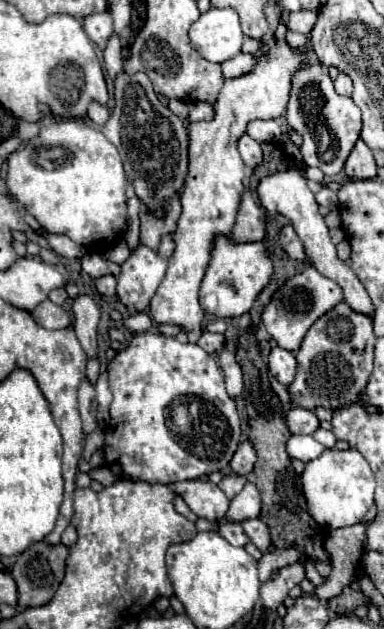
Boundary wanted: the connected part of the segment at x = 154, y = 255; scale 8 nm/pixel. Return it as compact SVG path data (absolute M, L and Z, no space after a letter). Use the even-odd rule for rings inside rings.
M167 235L159 251L151 251L143 245L121 265L117 279L117 297L129 313L141 313L149 307L157 287L165 275L167 261L175 249L173 239Z

